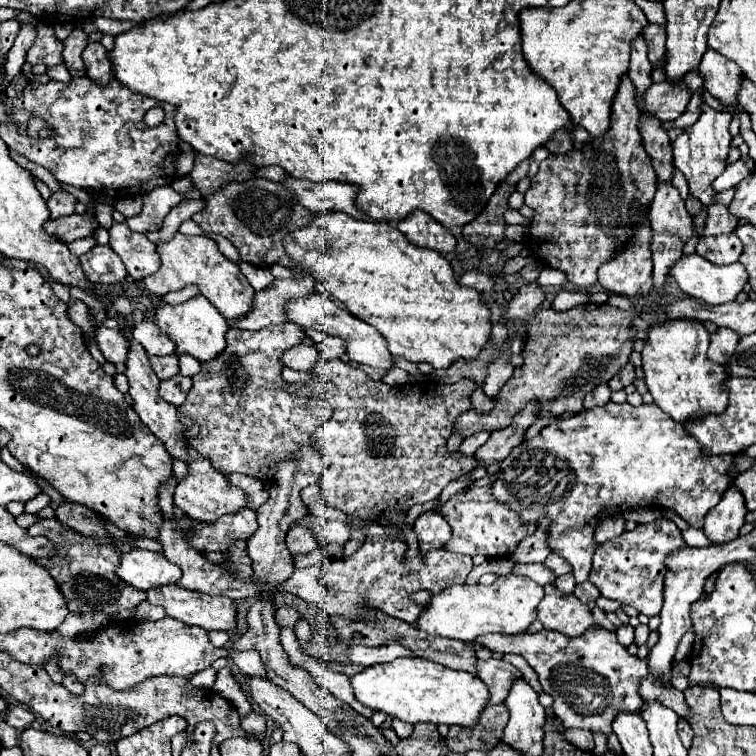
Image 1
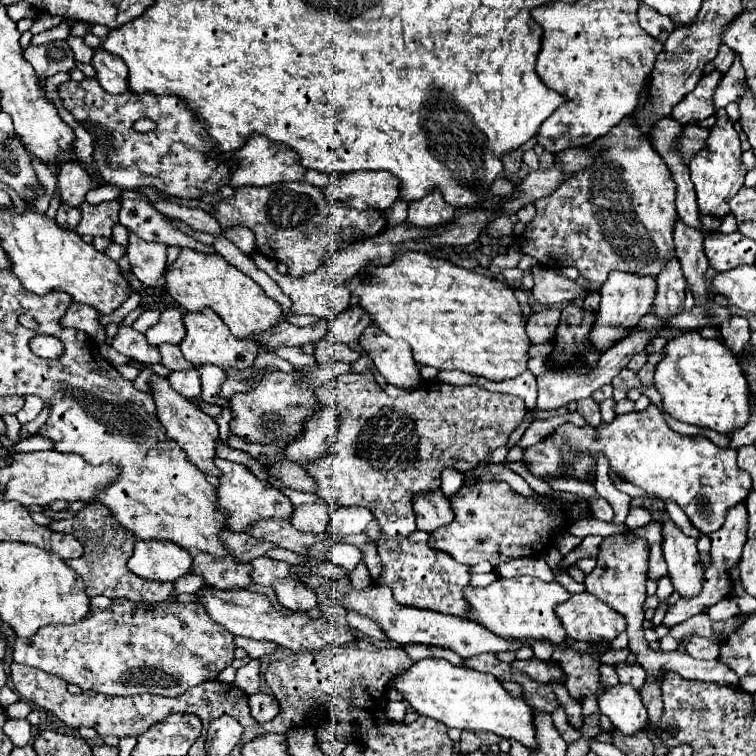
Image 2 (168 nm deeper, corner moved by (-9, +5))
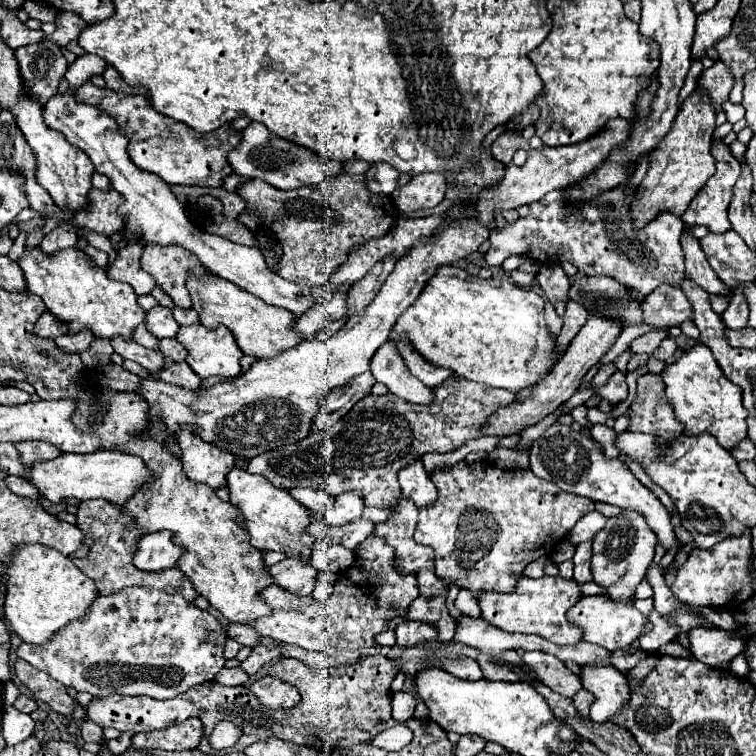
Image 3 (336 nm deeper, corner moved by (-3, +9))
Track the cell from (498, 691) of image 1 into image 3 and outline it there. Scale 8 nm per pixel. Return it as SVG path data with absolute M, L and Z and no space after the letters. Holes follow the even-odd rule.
M528 651L524 653L524 663L536 671L536 675L540 677L540 681L544 685L548 685L552 691L566 695L566 697L574 697L582 685L578 675L574 675L570 669L566 669L566 665L548 653L540 653L540 651Z

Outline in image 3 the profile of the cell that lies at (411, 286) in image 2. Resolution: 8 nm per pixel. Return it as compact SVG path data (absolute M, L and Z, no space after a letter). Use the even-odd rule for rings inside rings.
M452 265L438 269L438 273L422 289L420 297L400 315L394 331L408 333L414 349L430 363L448 367L456 375L470 381L484 383L496 389L508 389L514 395L544 379L558 361L556 339L550 335L544 319L544 299L534 289L516 287L508 279L498 277L472 277L464 269Z

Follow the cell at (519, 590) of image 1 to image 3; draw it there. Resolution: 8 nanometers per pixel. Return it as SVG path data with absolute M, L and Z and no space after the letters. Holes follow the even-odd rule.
M522 577L516 585L514 593L480 593L478 597L478 605L482 607L482 619L490 621L490 625L508 631L508 633L532 633L532 635L540 635L556 645L574 645L582 639L582 629L578 629L578 625L570 623L570 619L566 617L568 609L574 607L580 601L582 593L580 587L574 579L564 579L564 577L540 577L540 579L528 579Z

